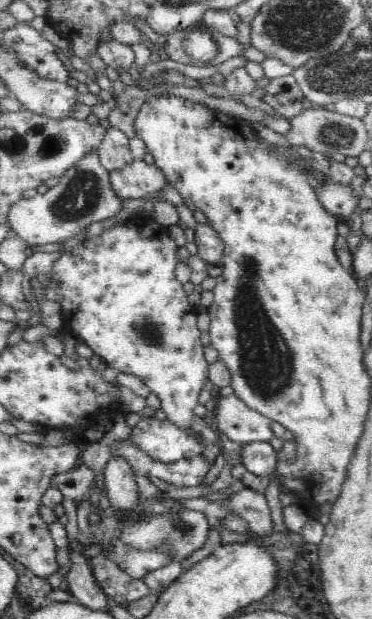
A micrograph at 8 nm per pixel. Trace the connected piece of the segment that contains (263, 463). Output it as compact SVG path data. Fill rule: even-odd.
M251 441L251 443L247 444L243 443L241 448L237 450L241 452L241 463L246 467L247 471L264 476L275 471L279 454L275 452L270 442Z

